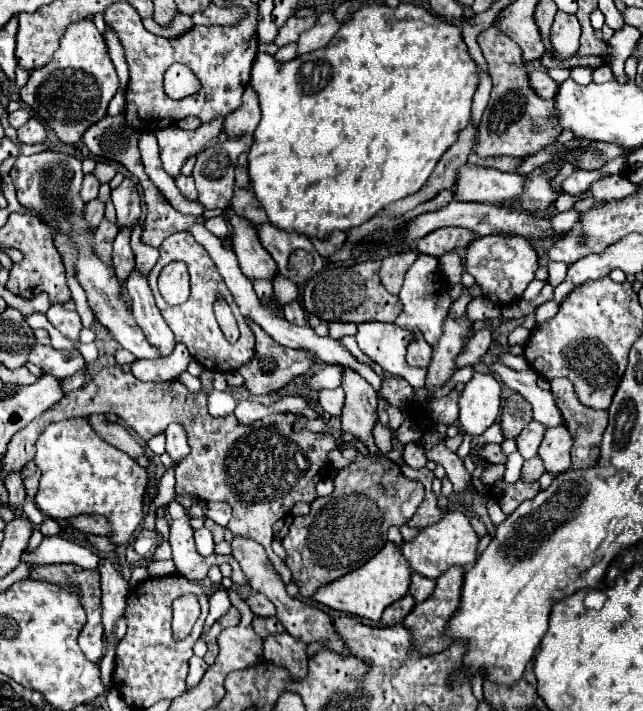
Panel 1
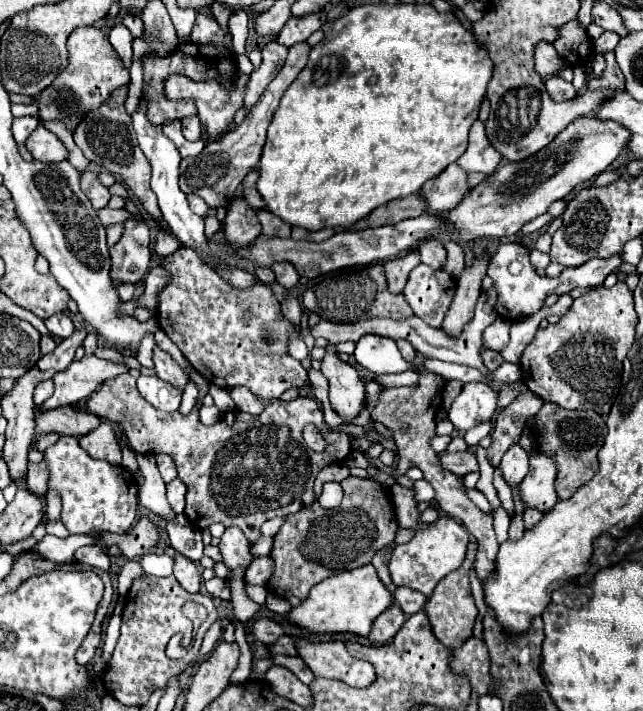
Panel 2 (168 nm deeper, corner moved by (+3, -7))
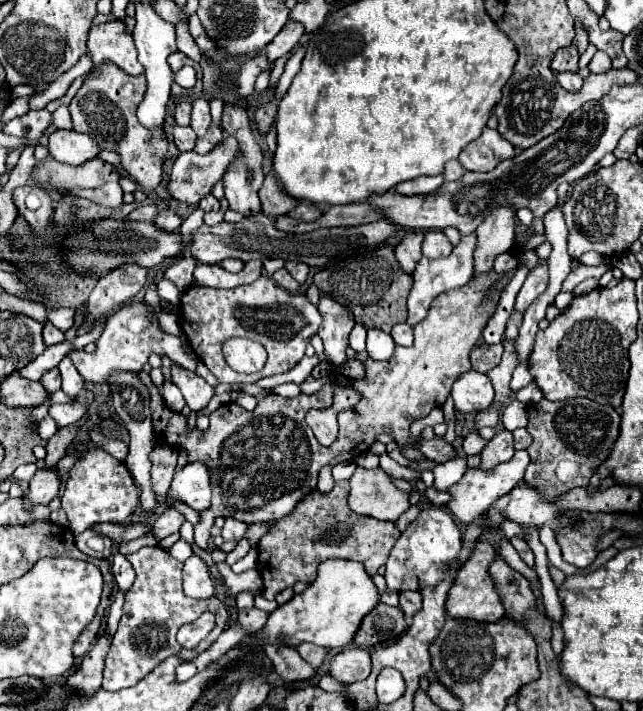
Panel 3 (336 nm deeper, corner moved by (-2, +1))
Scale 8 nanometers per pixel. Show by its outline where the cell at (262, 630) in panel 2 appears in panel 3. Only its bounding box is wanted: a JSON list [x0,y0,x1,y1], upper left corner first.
[266,645,316,683]

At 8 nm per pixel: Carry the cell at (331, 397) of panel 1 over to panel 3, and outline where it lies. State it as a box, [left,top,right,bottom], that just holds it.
[178,275,320,383]

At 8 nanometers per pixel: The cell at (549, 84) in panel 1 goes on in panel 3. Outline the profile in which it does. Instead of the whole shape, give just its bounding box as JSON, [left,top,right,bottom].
[558,73,583,91]

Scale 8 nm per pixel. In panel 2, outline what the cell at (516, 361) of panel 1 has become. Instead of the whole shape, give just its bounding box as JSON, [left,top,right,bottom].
[483,349,505,369]

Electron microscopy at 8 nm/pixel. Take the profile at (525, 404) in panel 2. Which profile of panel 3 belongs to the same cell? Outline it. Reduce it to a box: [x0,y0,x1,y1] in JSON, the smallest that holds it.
[482,429,514,469]

